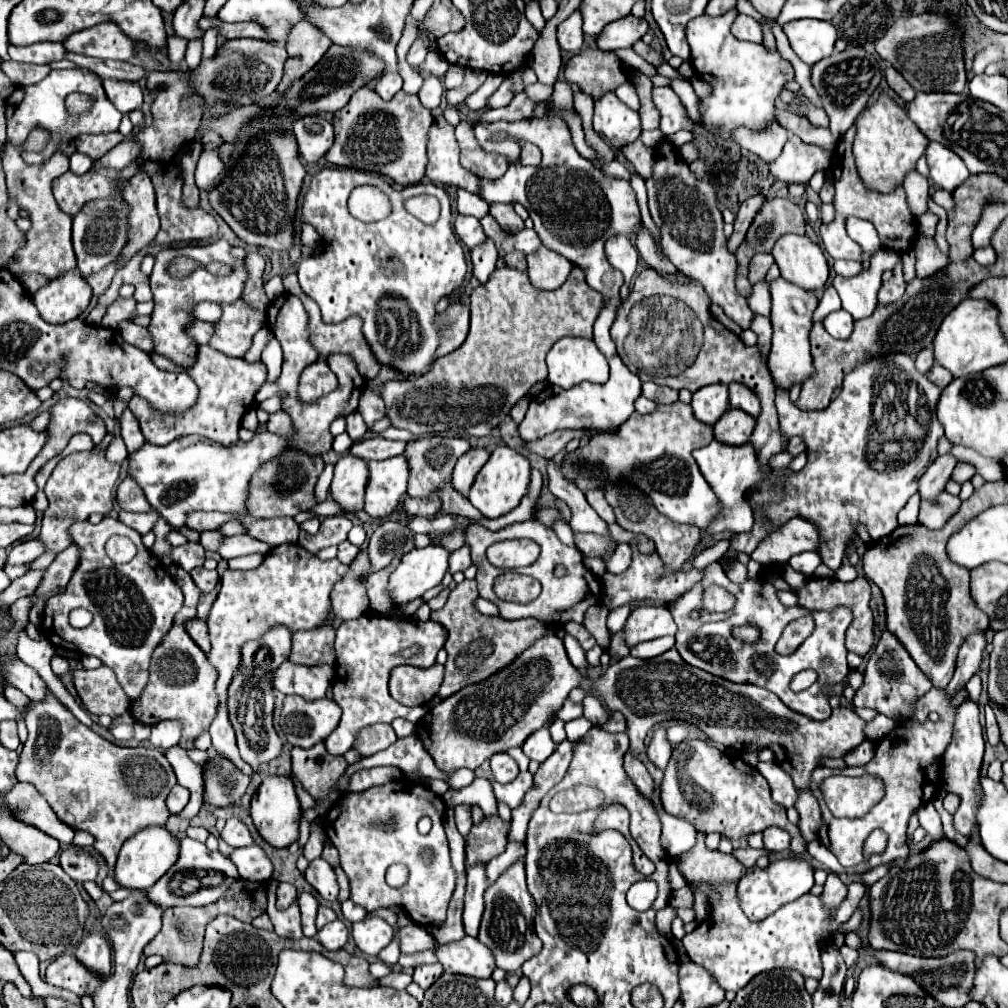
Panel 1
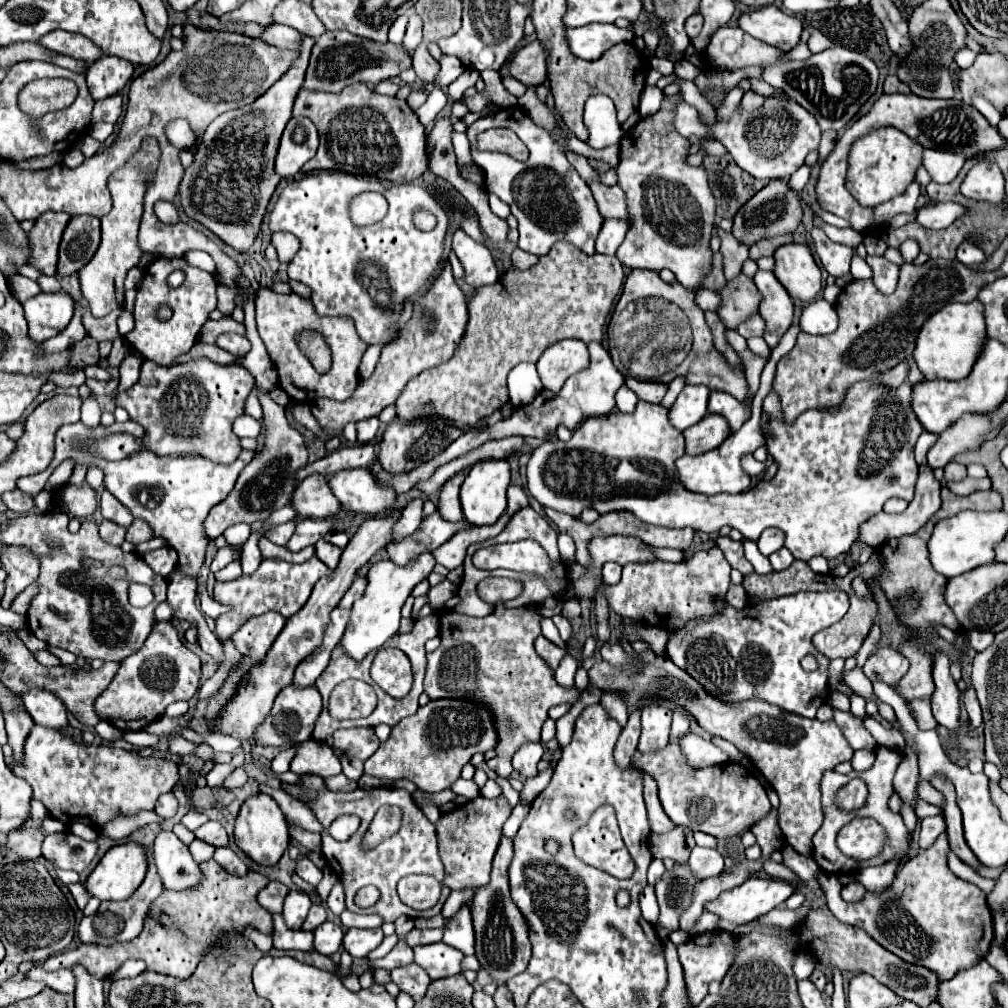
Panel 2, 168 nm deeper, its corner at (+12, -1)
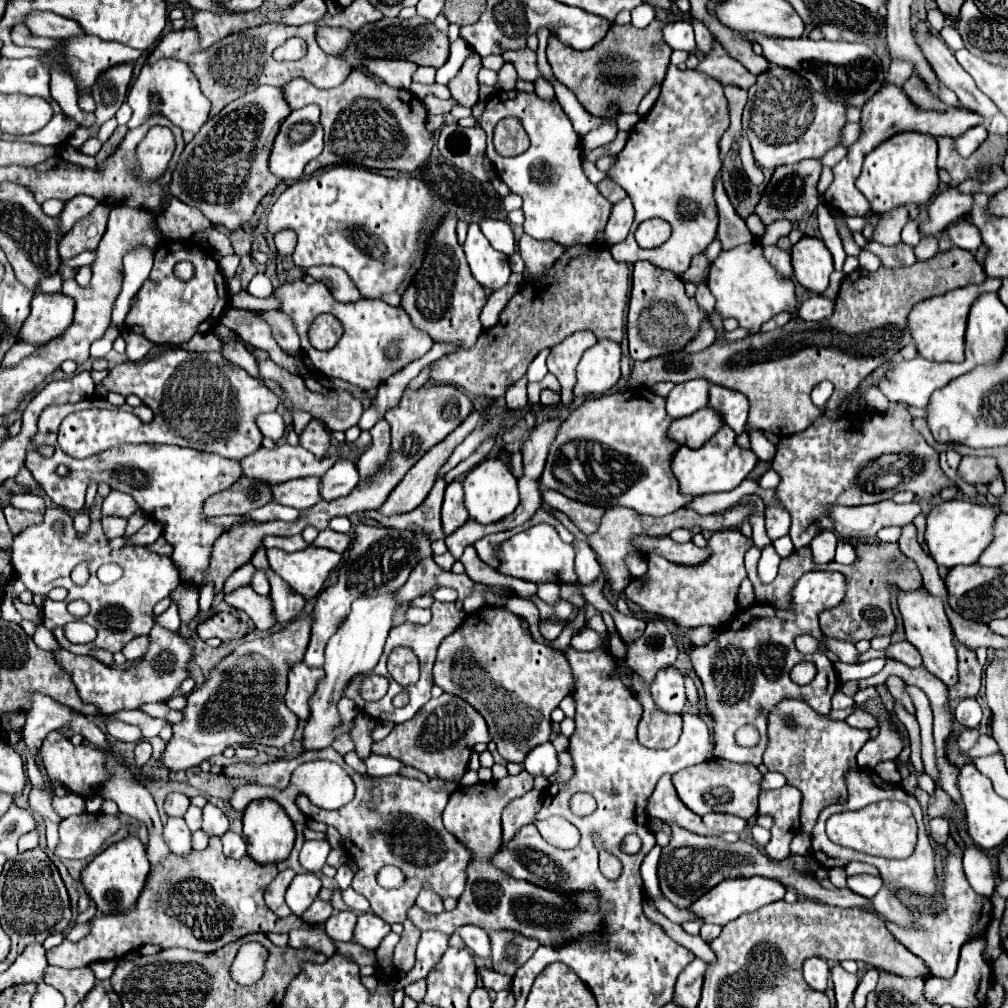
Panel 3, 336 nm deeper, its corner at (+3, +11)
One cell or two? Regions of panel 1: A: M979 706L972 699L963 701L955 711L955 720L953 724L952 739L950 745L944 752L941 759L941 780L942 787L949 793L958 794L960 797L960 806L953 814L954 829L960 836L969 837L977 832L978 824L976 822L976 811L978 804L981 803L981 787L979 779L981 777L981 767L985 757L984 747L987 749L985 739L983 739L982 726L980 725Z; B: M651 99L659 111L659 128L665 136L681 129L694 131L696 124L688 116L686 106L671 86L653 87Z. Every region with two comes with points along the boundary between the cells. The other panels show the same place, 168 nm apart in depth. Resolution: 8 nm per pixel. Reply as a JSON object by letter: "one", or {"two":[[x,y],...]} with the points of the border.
{"A":"one","B":"one"}

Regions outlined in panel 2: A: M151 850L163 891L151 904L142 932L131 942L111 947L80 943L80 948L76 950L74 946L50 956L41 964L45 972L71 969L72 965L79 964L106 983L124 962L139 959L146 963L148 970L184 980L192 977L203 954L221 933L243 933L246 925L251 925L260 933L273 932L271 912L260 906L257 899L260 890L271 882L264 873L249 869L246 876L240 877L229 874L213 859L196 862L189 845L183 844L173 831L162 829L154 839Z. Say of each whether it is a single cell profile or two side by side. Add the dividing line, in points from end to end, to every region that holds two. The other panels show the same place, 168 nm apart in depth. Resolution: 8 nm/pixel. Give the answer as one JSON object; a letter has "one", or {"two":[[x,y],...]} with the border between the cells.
{"A":{"two":[[199,863],[202,879],[198,885],[183,890],[163,890]]}}

